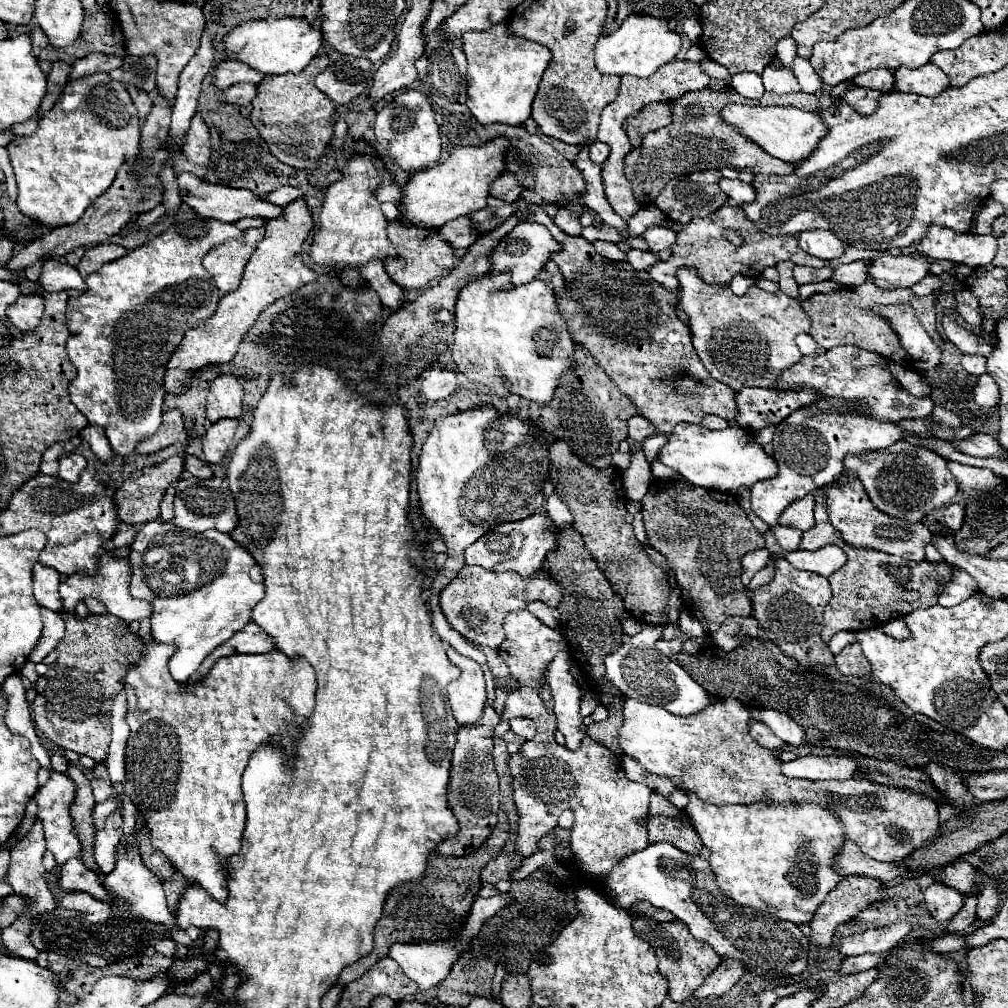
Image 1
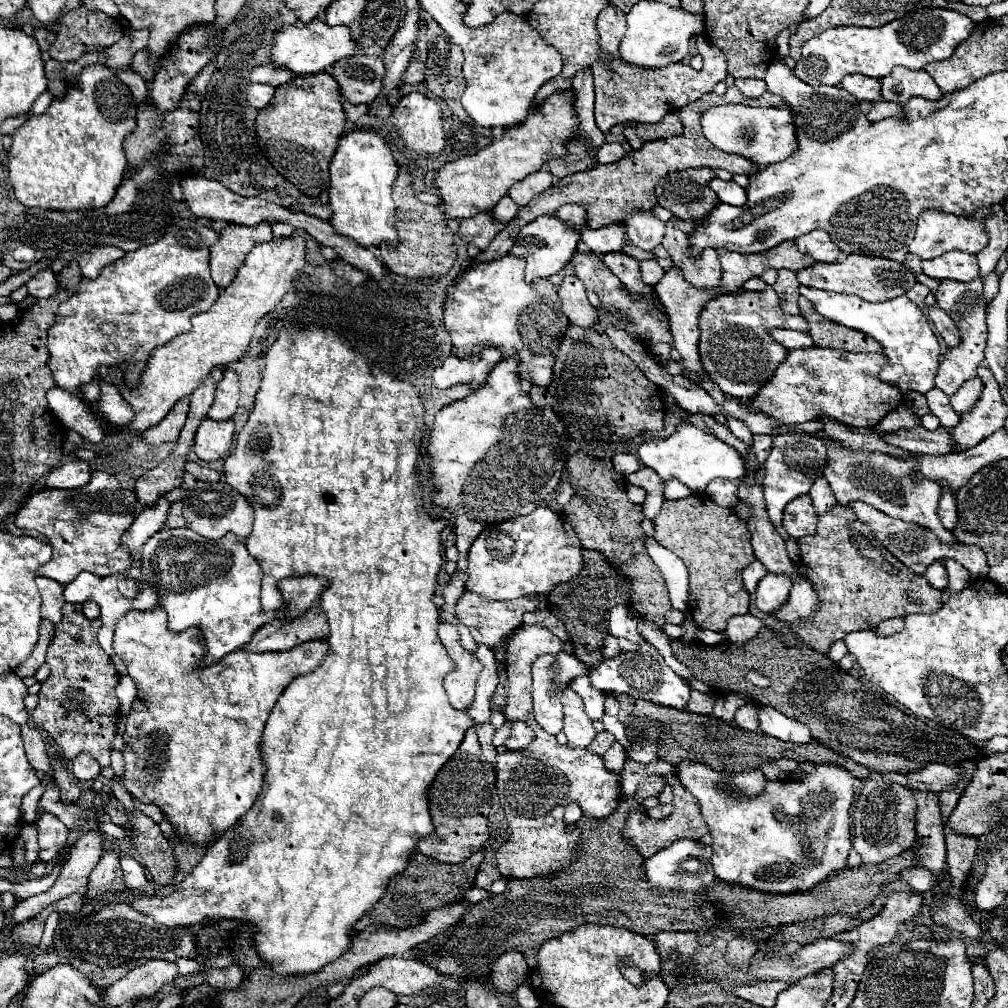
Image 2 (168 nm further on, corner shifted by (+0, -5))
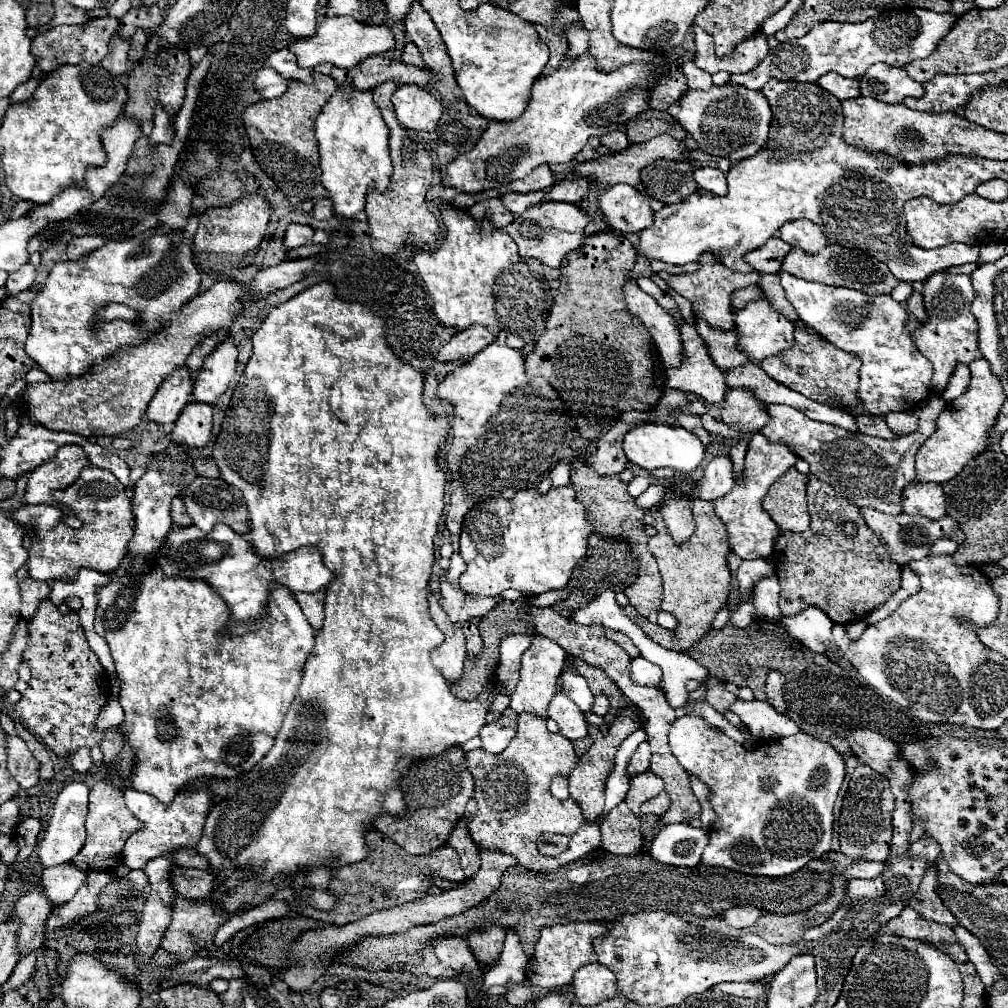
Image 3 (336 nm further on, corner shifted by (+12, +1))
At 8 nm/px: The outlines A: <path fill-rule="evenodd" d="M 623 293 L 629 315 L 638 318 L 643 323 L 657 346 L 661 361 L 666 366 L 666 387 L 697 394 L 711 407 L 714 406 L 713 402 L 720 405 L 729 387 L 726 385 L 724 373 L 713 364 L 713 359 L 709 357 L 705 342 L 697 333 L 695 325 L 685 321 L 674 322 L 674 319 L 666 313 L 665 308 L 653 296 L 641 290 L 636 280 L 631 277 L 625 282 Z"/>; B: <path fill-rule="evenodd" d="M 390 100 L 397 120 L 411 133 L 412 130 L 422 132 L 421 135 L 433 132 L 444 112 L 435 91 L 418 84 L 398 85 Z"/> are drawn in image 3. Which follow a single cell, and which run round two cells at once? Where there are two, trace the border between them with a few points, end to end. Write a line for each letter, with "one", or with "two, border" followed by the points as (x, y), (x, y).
A: two, border (678, 323), (681, 347), (680, 363), (666, 368)
B: one

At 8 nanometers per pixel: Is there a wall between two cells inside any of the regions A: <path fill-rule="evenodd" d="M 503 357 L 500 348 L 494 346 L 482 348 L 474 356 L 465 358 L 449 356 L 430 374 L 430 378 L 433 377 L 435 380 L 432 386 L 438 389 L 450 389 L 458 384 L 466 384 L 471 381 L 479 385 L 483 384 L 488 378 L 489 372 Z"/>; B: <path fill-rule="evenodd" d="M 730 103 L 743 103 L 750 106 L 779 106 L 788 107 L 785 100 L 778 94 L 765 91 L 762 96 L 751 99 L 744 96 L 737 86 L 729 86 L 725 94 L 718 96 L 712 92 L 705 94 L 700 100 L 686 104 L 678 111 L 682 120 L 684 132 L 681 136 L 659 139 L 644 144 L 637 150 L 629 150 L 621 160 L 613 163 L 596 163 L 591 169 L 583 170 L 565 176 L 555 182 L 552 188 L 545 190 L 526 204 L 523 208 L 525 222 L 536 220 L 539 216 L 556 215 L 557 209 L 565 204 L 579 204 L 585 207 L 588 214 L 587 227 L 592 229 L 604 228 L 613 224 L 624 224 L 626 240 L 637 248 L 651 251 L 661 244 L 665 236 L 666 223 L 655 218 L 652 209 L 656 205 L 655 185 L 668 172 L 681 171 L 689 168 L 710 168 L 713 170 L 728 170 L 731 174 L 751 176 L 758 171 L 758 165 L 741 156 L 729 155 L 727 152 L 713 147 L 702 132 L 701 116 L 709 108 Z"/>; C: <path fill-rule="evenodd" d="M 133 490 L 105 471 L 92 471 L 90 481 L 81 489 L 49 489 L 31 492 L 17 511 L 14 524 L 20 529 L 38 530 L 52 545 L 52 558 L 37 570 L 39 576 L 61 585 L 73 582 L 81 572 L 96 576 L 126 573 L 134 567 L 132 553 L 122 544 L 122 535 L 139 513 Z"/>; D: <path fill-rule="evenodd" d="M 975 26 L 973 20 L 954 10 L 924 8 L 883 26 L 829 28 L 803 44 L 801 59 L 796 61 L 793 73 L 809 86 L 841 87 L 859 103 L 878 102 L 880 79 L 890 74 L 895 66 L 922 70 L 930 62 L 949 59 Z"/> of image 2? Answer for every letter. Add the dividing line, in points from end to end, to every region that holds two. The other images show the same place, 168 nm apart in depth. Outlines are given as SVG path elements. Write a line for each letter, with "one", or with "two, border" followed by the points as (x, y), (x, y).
A: one
B: two, border (651, 210), (638, 209), (624, 223)
C: one
D: two, border (879, 79), (862, 73), (848, 73), (837, 84), (838, 86)

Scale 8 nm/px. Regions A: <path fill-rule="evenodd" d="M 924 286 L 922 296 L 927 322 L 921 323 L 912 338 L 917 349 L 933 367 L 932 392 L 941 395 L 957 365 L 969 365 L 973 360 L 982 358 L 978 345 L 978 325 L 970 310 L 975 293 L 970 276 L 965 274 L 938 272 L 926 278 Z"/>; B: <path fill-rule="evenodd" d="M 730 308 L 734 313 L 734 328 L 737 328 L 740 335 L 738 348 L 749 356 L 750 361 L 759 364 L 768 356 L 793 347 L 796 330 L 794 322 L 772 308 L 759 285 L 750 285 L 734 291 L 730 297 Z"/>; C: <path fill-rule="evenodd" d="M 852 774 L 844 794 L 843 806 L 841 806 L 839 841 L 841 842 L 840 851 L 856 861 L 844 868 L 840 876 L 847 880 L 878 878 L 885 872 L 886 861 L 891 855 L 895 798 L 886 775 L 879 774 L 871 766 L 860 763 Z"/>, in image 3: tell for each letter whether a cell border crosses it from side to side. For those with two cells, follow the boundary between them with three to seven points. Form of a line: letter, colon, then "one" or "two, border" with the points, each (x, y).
A: one
B: two, border (764, 297), (746, 303), (734, 313)
C: two, border (856, 860), (861, 858), (885, 861)

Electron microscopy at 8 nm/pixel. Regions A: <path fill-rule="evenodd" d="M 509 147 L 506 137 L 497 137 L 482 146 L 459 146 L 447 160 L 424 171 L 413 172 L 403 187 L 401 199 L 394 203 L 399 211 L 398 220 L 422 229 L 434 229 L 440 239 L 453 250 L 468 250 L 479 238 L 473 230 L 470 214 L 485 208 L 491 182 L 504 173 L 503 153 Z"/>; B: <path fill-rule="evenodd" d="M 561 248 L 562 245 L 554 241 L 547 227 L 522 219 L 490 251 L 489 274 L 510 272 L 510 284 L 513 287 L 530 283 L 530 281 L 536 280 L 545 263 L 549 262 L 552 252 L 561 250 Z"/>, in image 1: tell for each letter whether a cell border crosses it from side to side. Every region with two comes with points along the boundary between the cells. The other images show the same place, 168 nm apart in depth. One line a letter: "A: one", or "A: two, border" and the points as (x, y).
A: two, border (469, 216), (462, 215), (453, 218), (435, 229)
B: one

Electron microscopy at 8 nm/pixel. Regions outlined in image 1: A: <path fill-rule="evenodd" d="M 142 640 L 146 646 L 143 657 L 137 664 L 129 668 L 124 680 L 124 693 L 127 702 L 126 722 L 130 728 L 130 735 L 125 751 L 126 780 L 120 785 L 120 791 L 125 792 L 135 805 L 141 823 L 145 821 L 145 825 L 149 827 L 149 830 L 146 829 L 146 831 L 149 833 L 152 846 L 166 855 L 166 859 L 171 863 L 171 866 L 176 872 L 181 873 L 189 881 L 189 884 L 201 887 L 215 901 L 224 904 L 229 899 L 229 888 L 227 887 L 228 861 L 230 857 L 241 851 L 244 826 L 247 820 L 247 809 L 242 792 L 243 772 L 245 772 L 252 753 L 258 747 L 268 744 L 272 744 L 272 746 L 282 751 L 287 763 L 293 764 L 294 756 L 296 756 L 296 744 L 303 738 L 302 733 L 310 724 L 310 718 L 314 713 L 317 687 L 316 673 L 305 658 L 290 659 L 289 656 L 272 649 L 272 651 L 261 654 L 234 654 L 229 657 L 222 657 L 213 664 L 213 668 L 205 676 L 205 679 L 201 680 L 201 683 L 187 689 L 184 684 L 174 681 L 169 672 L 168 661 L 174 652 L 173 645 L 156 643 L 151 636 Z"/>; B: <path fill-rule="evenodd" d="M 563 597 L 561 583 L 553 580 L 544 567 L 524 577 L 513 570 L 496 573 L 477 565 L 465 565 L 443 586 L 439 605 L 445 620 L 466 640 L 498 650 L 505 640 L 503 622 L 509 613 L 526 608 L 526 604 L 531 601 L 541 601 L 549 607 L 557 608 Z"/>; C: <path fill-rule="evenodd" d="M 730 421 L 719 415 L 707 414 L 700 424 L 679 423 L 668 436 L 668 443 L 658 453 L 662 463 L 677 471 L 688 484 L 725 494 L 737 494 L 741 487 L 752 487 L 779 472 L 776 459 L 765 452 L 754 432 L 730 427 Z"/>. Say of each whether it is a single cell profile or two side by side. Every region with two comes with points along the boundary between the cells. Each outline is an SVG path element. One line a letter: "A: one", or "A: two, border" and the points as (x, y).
A: one
B: one
C: two, border (699, 424), (712, 429), (729, 427)

